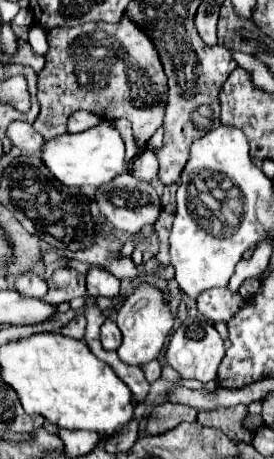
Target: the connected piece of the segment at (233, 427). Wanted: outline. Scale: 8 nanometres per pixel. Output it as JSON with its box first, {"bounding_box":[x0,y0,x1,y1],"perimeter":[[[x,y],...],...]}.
{"bounding_box":[197,407,253,443],"perimeter":[[[219,407],[209,413],[199,413],[197,417],[201,425],[211,425],[215,429],[221,429],[231,439],[241,439],[251,443],[253,431],[245,431],[245,427],[241,427],[241,419],[245,417],[245,411],[247,407]]]}

